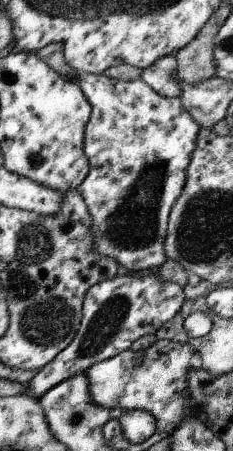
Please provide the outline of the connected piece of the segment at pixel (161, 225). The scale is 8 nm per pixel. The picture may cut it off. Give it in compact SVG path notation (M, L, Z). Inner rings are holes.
M85 73L79 75L79 87L88 99L91 106L91 113L86 123L83 138L83 151L89 162L89 173L79 184L79 192L87 206L87 213L90 215L90 230L93 235L93 252L99 255L106 255L113 258L120 266L121 271L126 273L142 274L147 272L157 272L160 266L165 263L165 236L172 205L177 201L178 195L182 192L182 187L186 178L186 167L191 164L191 154L193 153L198 131L201 126L184 110L181 100L178 97L163 97L143 80L122 81L110 78L106 75Z

